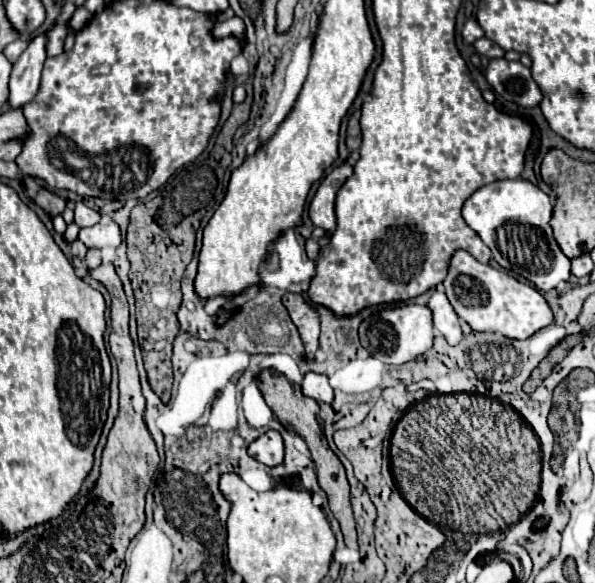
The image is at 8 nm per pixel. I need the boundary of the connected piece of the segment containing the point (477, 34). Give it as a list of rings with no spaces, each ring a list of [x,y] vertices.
[[[470,18],[466,24],[464,24],[464,28],[462,28],[462,38],[464,38],[464,42],[466,44],[472,44],[474,40],[478,40],[478,38],[482,38],[484,36],[484,30],[478,26],[478,22],[474,20],[474,18]]]

